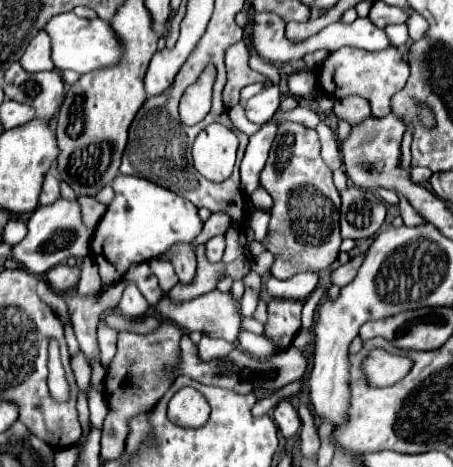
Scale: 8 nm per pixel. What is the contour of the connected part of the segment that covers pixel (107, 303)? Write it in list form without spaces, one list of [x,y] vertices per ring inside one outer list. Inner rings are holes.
[[[122,279],[112,285],[110,289],[98,297],[81,297],[77,291],[69,291],[63,295],[71,323],[77,335],[77,341],[81,345],[81,351],[85,353],[85,359],[89,365],[93,365],[95,359],[99,359],[99,343],[97,343],[97,325],[99,325],[99,315],[108,308],[114,308],[119,303],[129,281]]]

